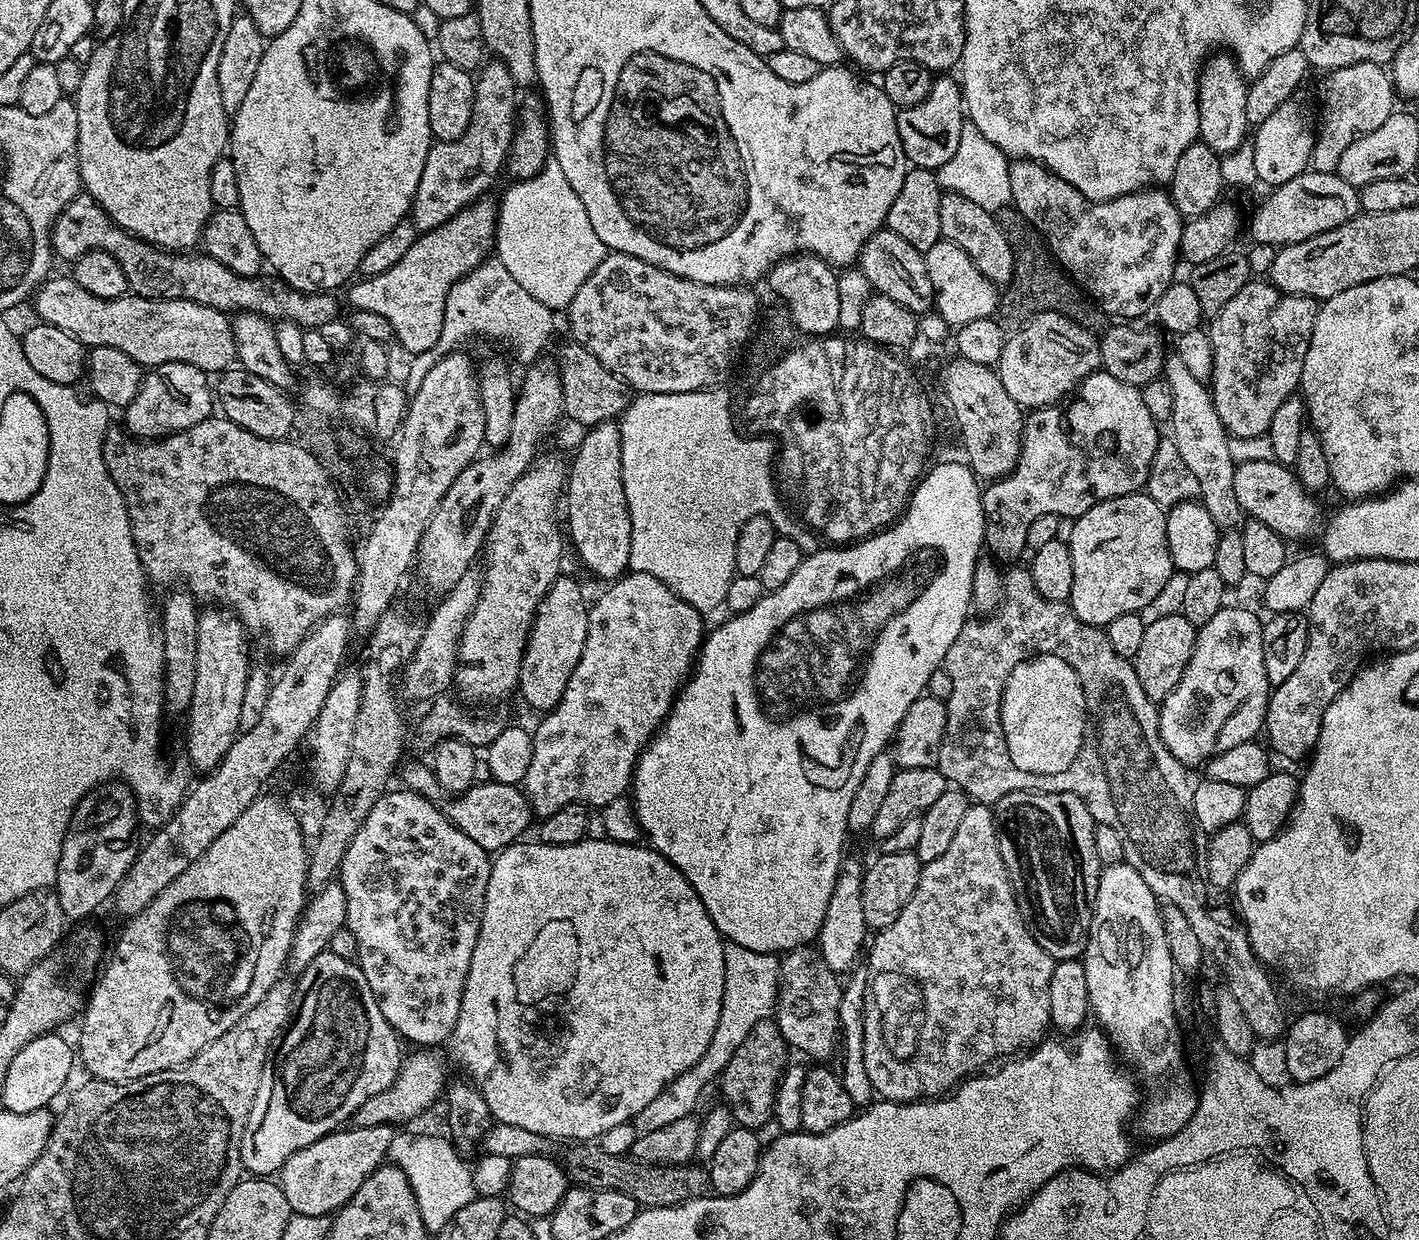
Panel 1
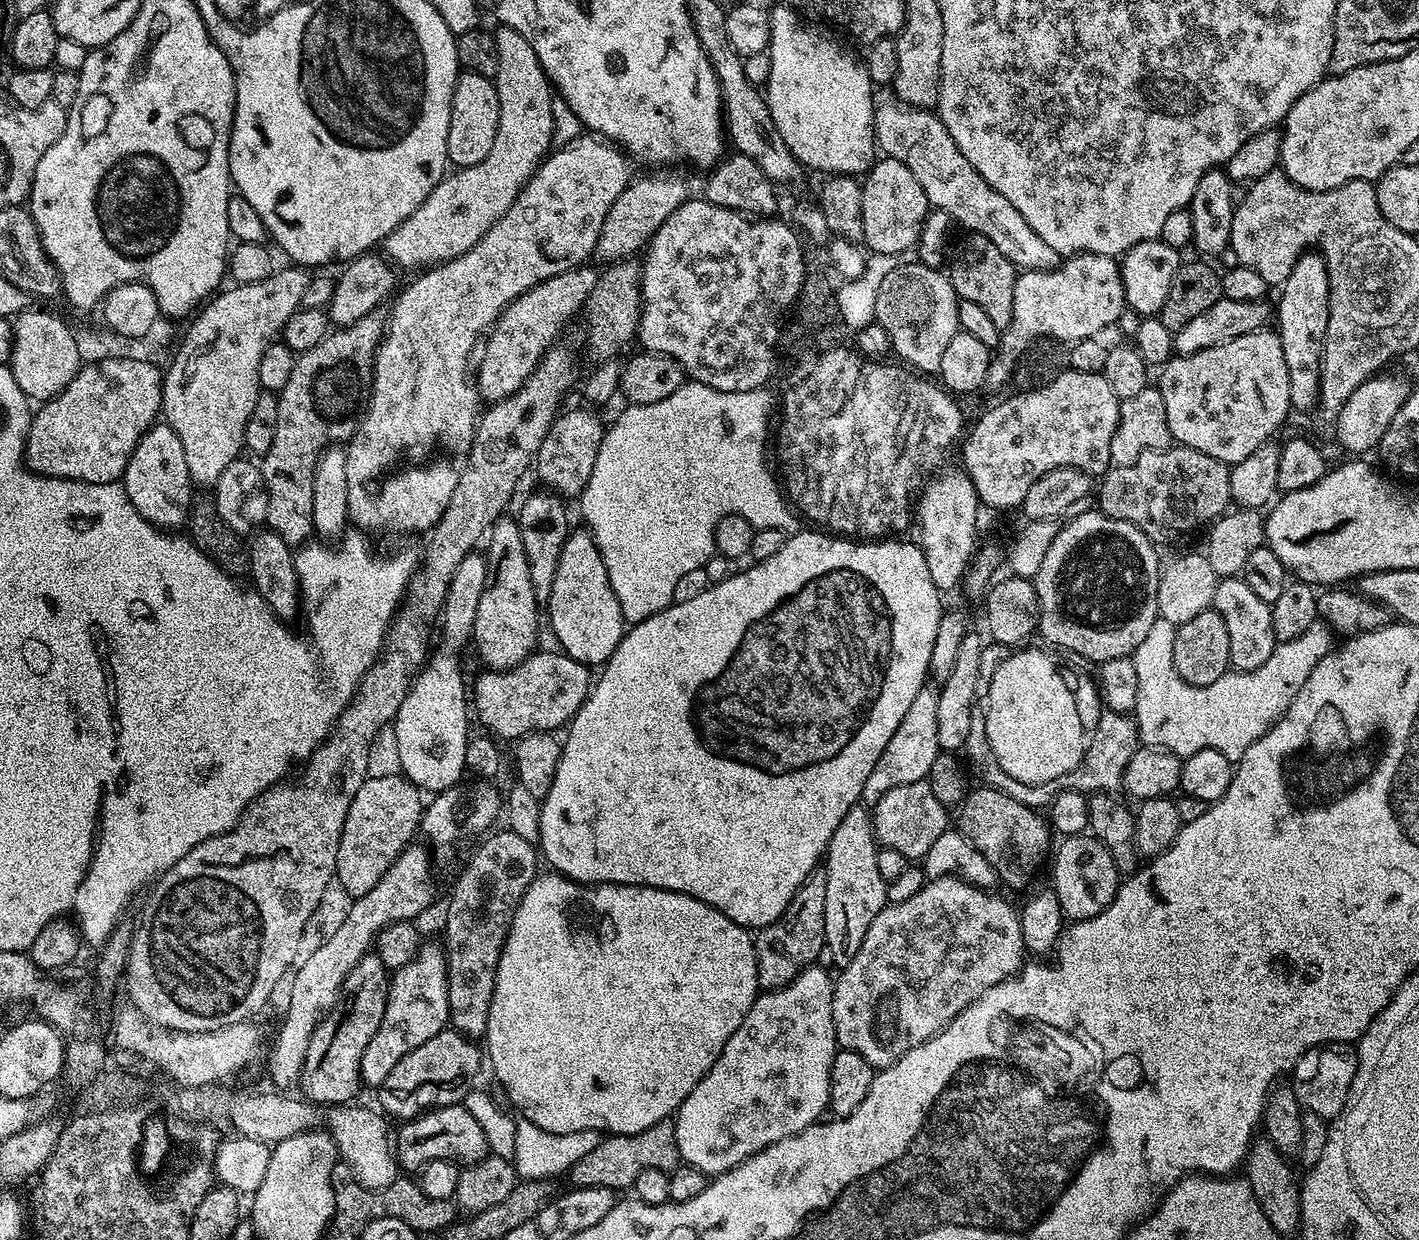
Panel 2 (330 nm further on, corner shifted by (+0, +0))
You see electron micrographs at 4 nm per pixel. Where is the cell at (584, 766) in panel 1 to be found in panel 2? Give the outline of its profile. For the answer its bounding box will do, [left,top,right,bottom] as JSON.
[268,842,436,1090]

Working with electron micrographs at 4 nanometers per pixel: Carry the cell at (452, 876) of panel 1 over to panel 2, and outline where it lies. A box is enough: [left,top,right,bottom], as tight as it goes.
[360,943,448,1090]

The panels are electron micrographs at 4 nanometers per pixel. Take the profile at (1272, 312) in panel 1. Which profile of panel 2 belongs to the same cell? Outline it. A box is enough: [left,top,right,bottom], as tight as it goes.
[1158,330,1293,465]

